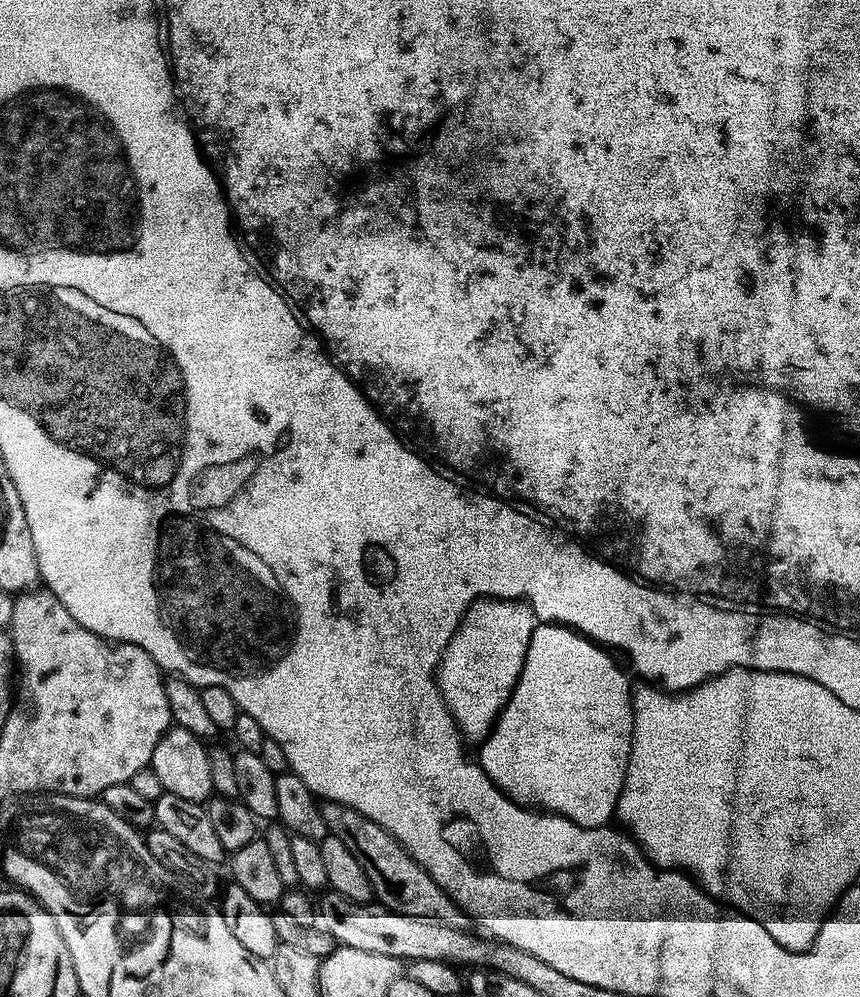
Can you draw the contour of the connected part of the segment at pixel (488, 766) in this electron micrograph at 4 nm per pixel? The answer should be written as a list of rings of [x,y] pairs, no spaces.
[[[548,630],[548,633],[532,637],[530,650],[526,654],[524,669],[516,689],[508,700],[508,705],[500,713],[492,735],[483,741],[484,748],[478,755],[478,763],[492,783],[510,798],[518,798],[518,802],[533,810],[543,810],[557,816],[564,816],[574,822],[579,828],[602,828],[609,823],[608,819],[616,816],[616,808],[620,805],[620,795],[626,782],[628,764],[632,760],[632,697],[633,685],[628,685],[628,676],[611,660],[609,653],[603,647],[597,646],[588,637],[579,635],[571,630]]]

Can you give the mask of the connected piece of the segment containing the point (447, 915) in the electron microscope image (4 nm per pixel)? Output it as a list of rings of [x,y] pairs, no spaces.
[[[335,802],[325,803],[323,809],[324,821],[329,833],[346,842],[346,846],[350,846],[350,854],[358,858],[362,870],[366,870],[366,878],[370,878],[373,897],[389,912],[412,916],[418,920],[435,921],[450,928],[464,930],[469,927],[468,913],[462,911],[440,889],[438,882],[430,878],[426,869],[421,868],[420,863],[385,828],[378,826],[361,812],[355,812],[353,808],[347,808]]]

